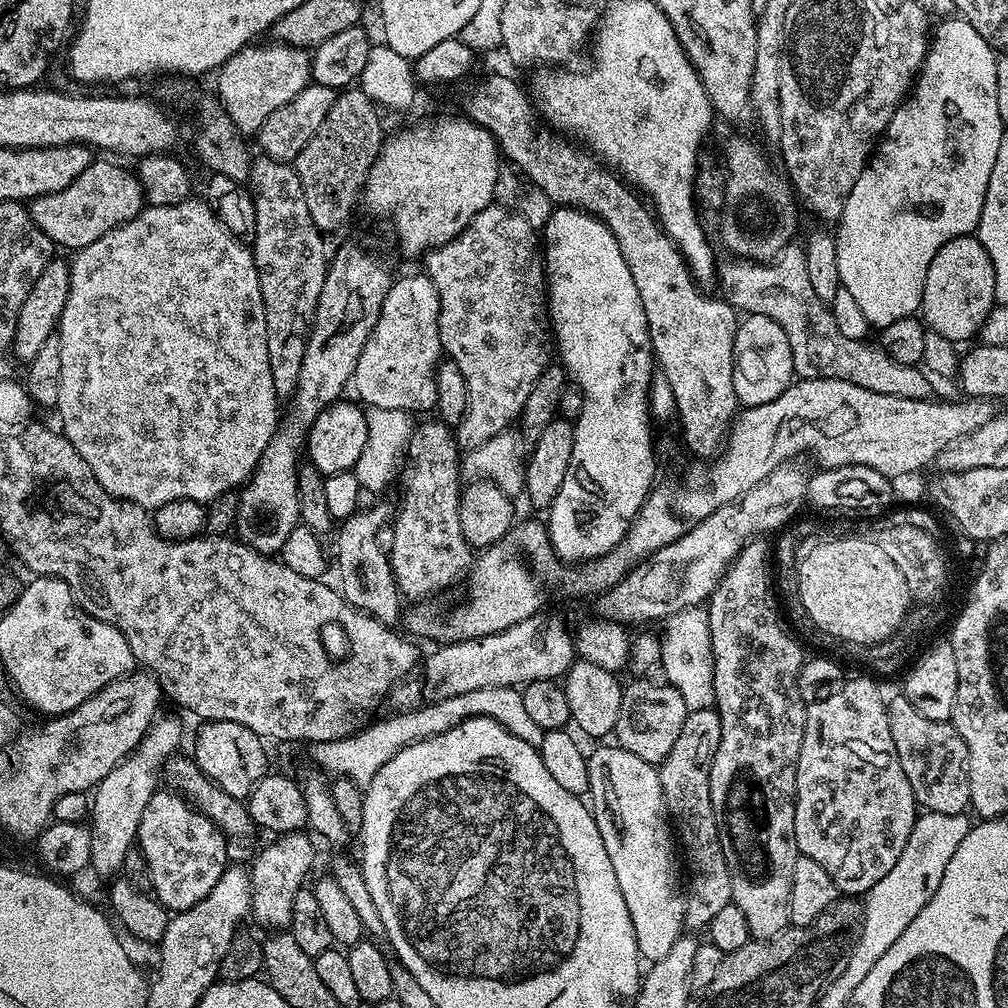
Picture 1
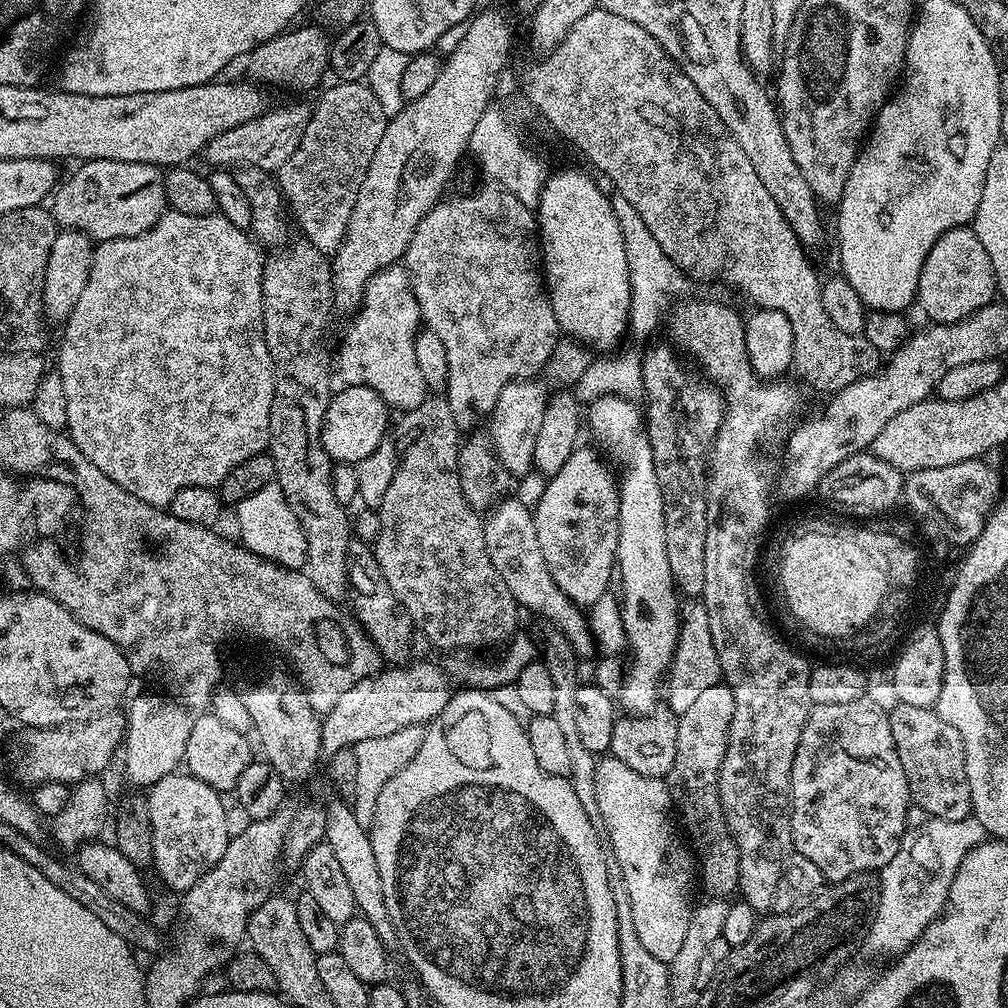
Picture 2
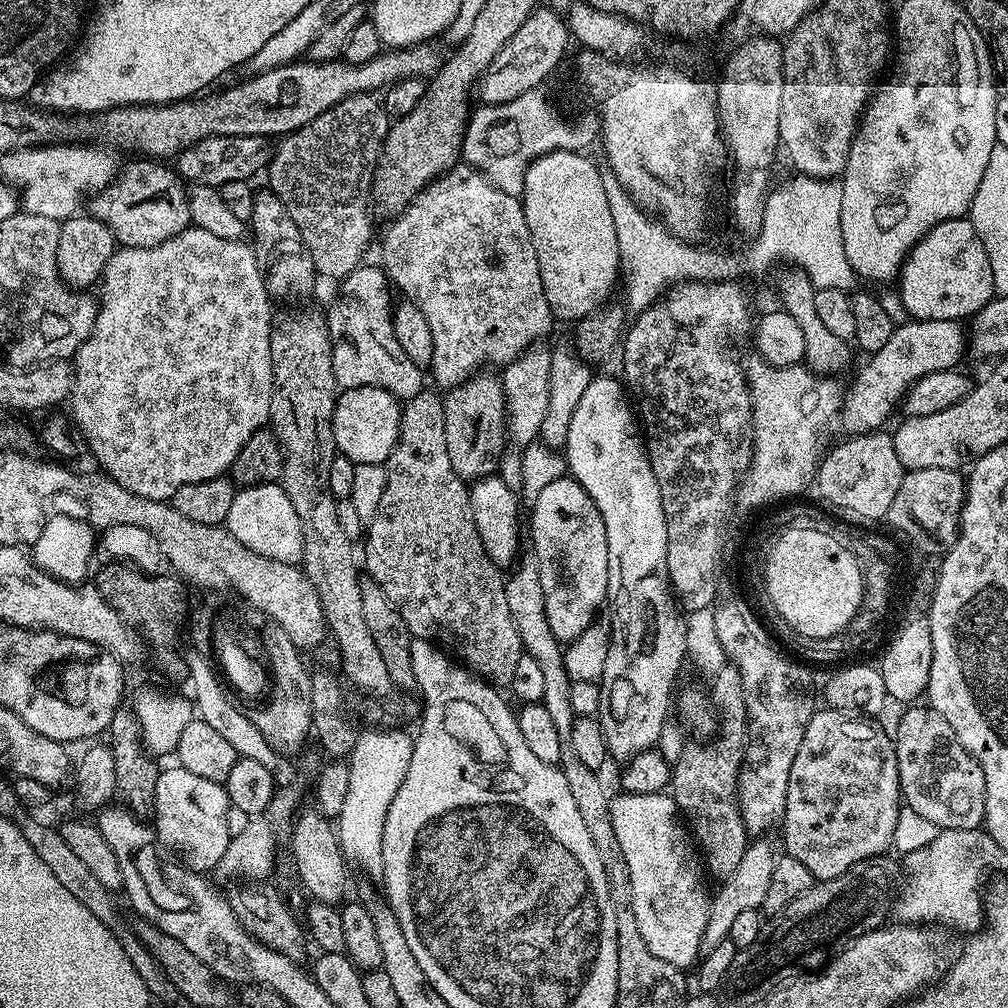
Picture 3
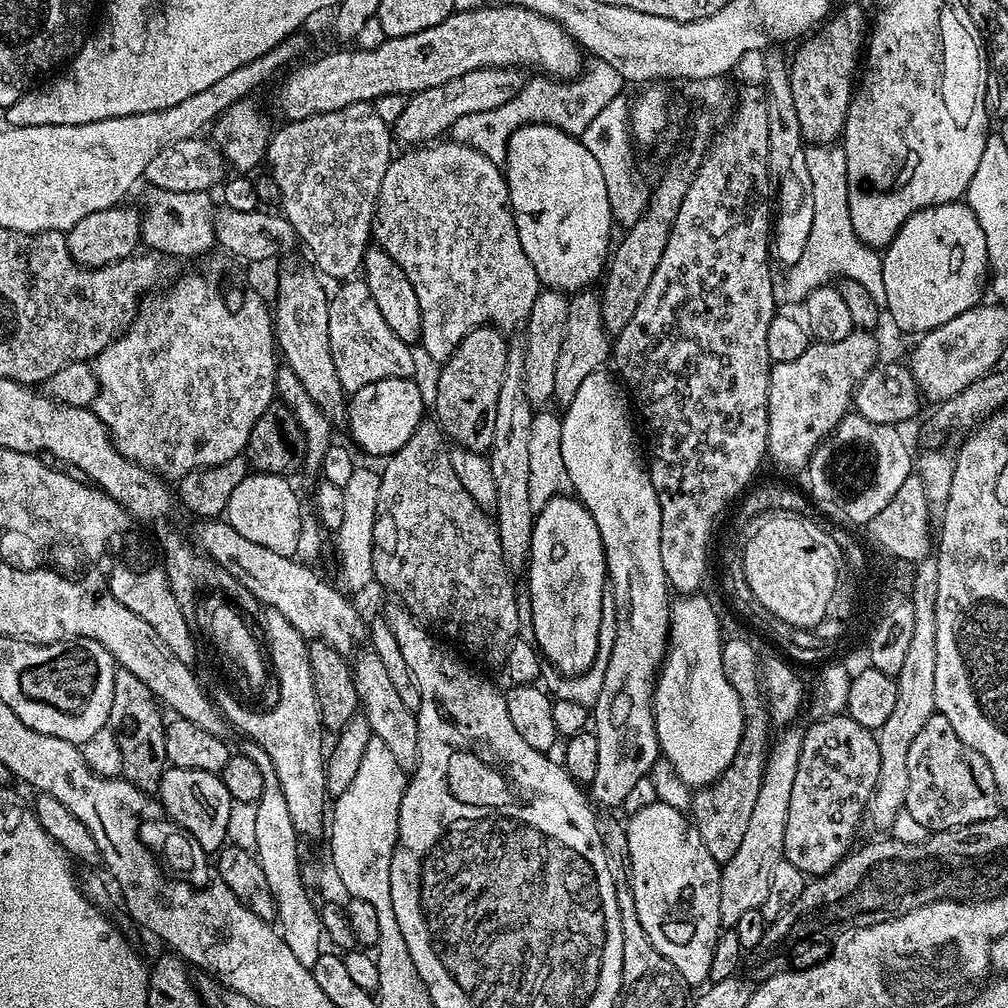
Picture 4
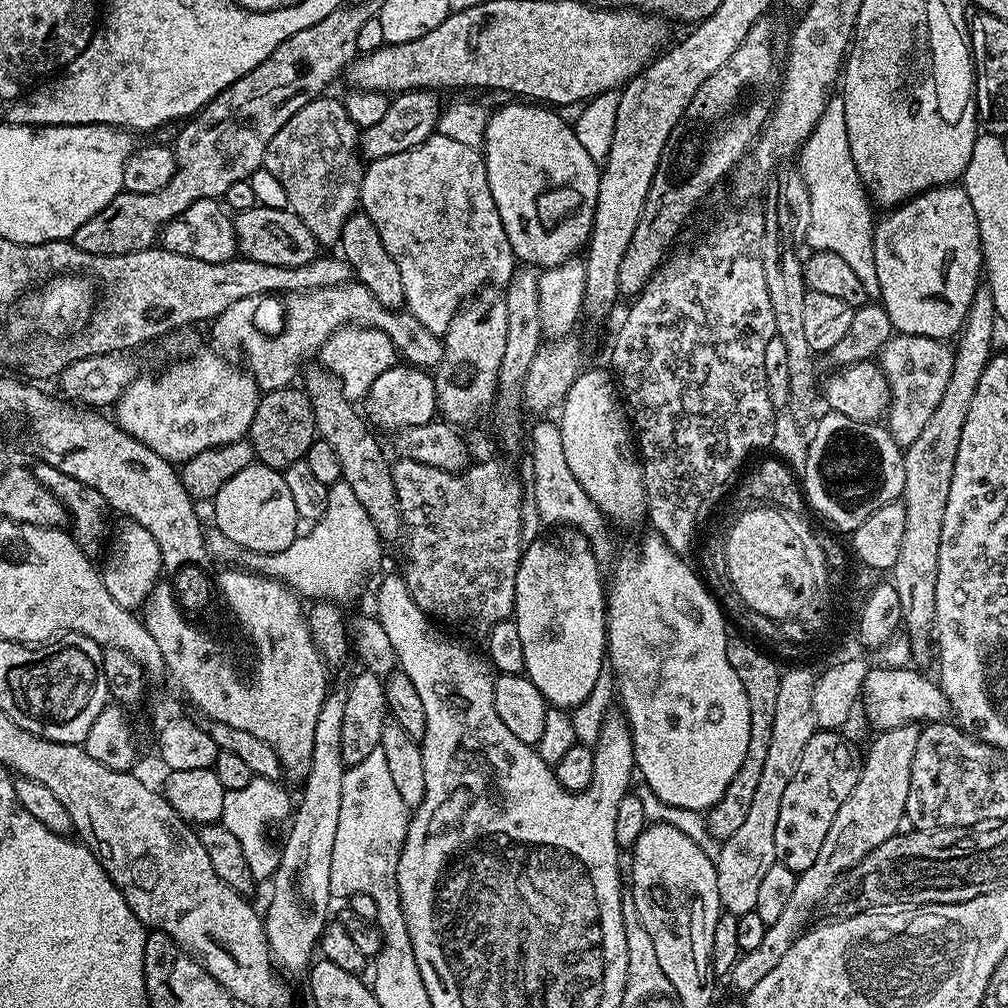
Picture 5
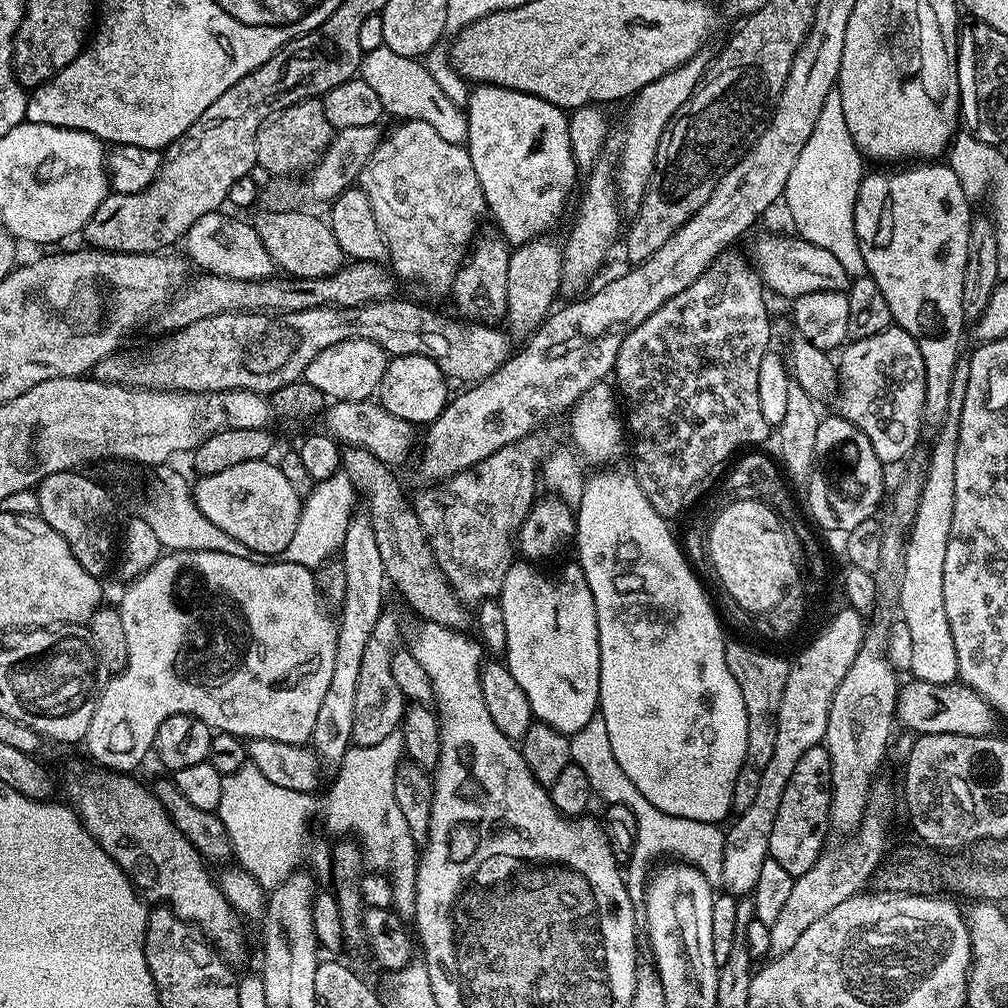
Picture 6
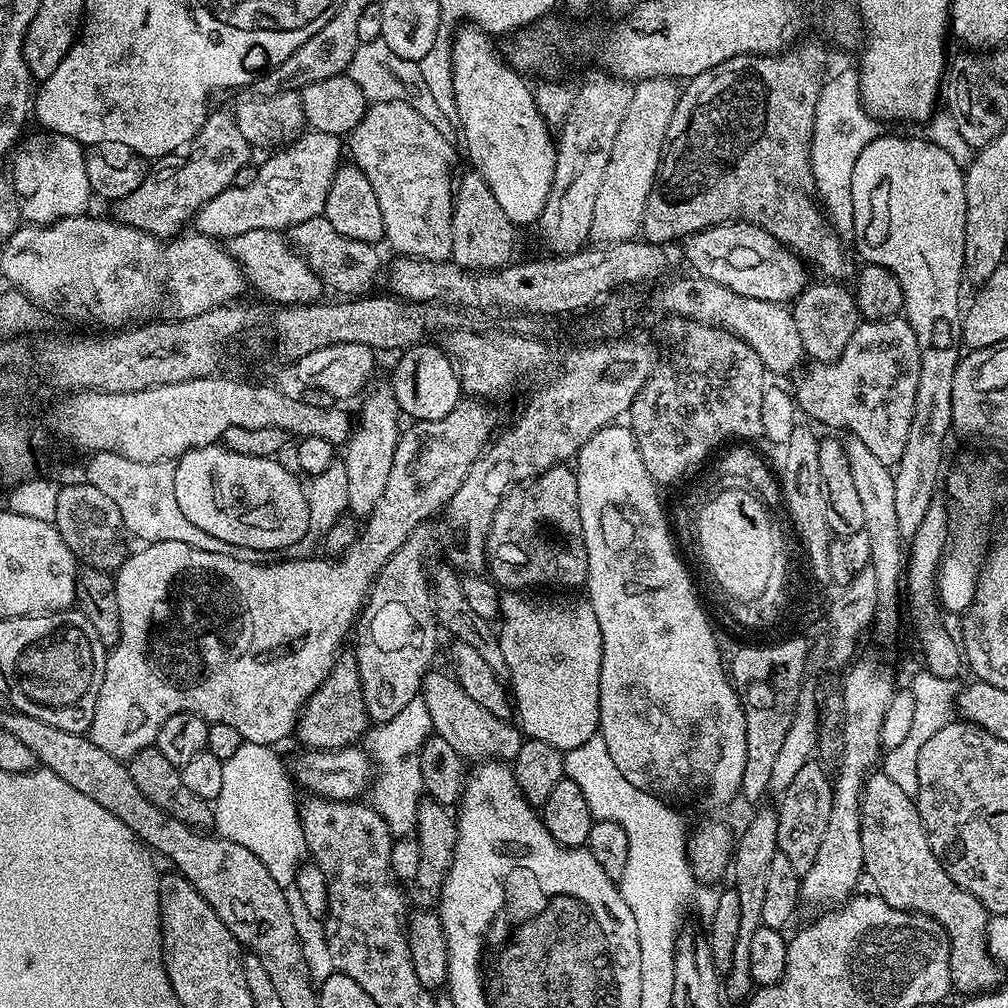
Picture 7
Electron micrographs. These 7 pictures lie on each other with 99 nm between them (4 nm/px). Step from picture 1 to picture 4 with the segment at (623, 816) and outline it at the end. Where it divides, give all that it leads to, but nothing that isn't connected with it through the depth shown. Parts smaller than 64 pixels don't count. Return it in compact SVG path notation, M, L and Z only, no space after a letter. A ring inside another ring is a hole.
M671 803L651 804L627 819L638 922L642 922L642 930L654 942L654 950L682 974L685 984L703 985L708 980L714 946L722 931L718 910L721 865L710 858L710 850L706 850L691 819Z

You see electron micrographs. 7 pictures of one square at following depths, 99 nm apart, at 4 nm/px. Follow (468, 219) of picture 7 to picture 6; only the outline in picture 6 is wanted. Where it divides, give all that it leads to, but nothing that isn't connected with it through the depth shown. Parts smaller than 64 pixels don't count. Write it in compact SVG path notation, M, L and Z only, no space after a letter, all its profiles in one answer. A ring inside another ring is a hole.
M481 231L472 247L468 249L464 263L456 271L456 277L450 289L450 297L452 296L453 302L465 312L461 313L469 321L496 326L508 315L506 286L508 285L510 245L499 231L491 231Z

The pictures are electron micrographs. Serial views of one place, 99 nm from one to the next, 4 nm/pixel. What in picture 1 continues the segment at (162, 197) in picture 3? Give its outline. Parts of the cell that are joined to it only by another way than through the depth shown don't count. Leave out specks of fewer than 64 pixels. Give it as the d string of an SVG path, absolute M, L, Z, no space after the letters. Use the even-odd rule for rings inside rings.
M96 158L86 170L82 170L82 174L78 174L78 178L74 182L70 182L70 186L52 194L37 196L35 200L31 201L30 211L33 222L42 230L42 234L46 234L52 239L53 245L60 247L61 244L64 248L79 250L90 246L90 242L98 242L98 238L102 238L102 234L114 230L119 224L130 222L130 218L139 214L145 204L140 181L131 171L127 172L126 169L119 168L118 165L111 164L108 160Z

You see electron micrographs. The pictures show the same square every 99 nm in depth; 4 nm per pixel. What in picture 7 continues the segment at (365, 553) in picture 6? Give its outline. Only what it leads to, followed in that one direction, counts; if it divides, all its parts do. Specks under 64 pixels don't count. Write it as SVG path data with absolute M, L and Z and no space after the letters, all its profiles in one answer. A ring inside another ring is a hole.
M387 383L380 384L377 388L369 387L363 400L360 424L358 420L342 452L348 484L348 512L357 518L367 518L374 510L378 498L382 498L382 490L386 490L386 482L390 479L390 466L394 462L396 443L402 431L402 424L396 421L401 419L402 413Z

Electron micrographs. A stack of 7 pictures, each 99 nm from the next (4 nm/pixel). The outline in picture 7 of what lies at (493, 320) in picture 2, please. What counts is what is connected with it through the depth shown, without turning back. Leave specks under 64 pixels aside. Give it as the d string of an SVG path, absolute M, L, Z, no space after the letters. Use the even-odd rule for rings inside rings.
M406 102L369 103L362 122L358 122L350 134L351 140L351 159L363 170L366 178L370 178L370 186L374 186L382 210L384 240L393 248L393 253L419 260L448 260L452 254L452 163L456 160L453 141L438 134L438 130L434 130L434 126L430 126L414 106L406 106Z

